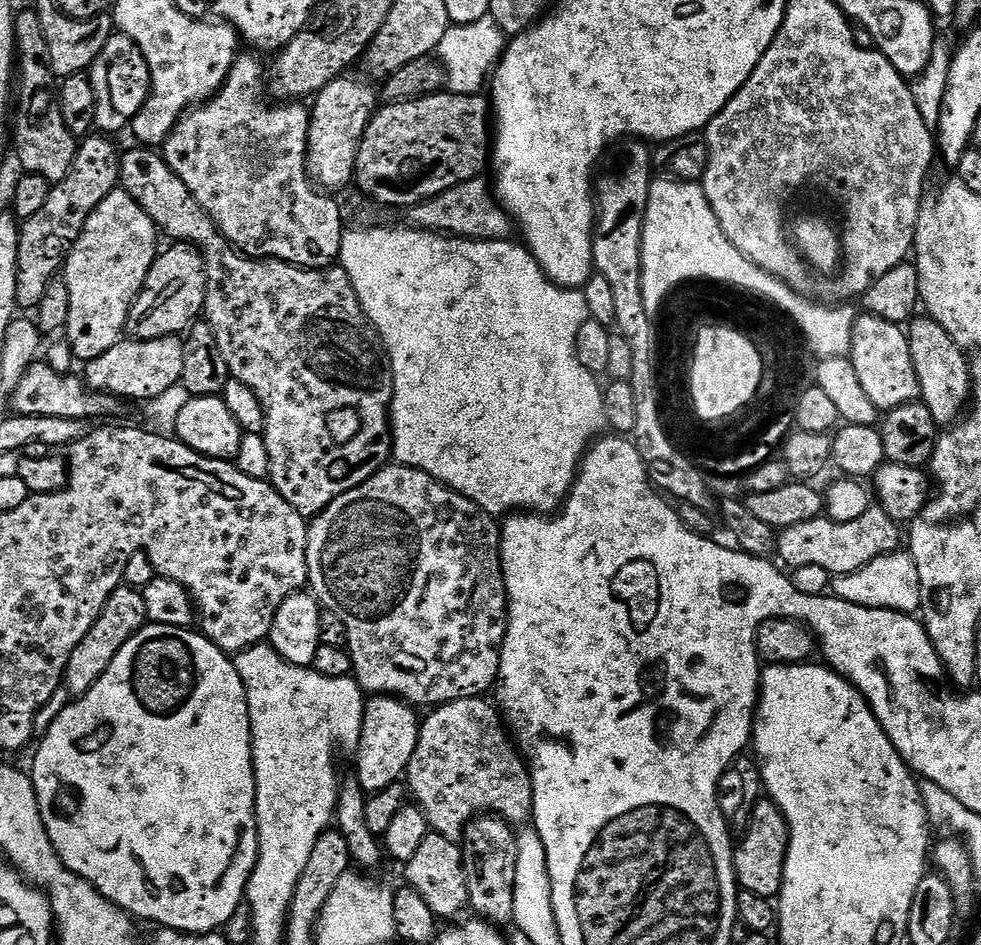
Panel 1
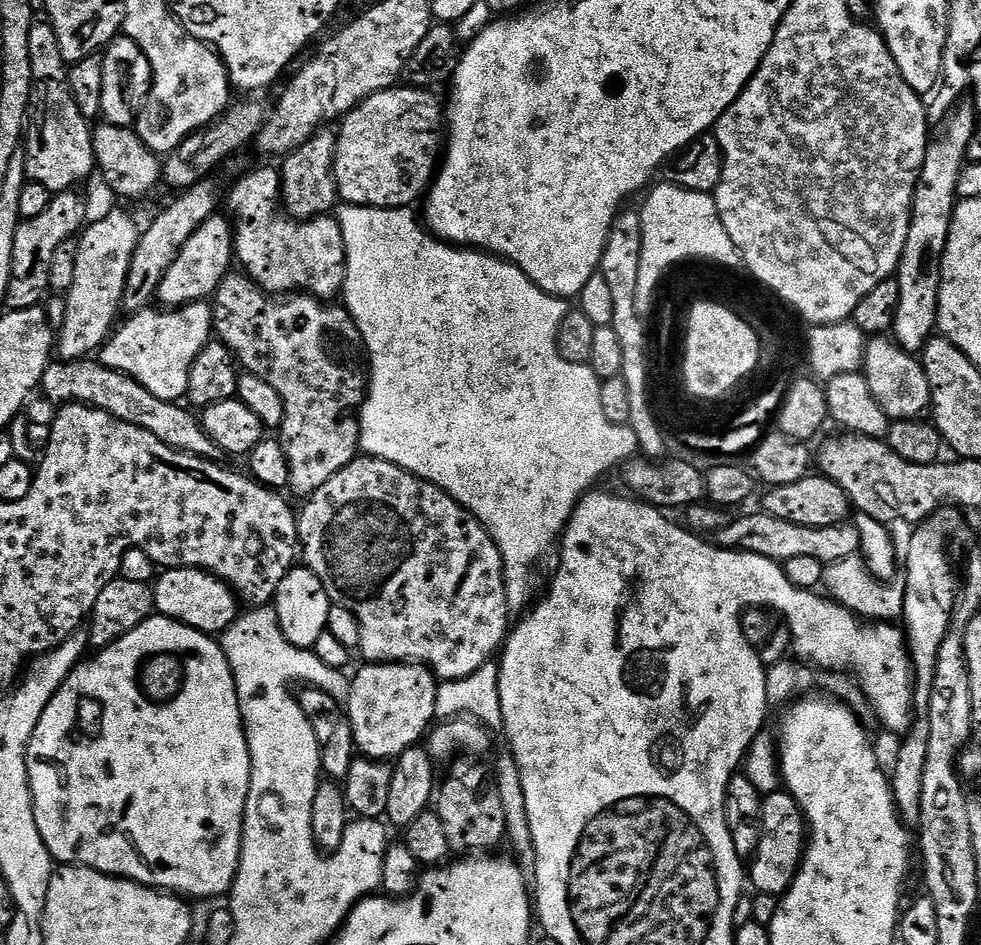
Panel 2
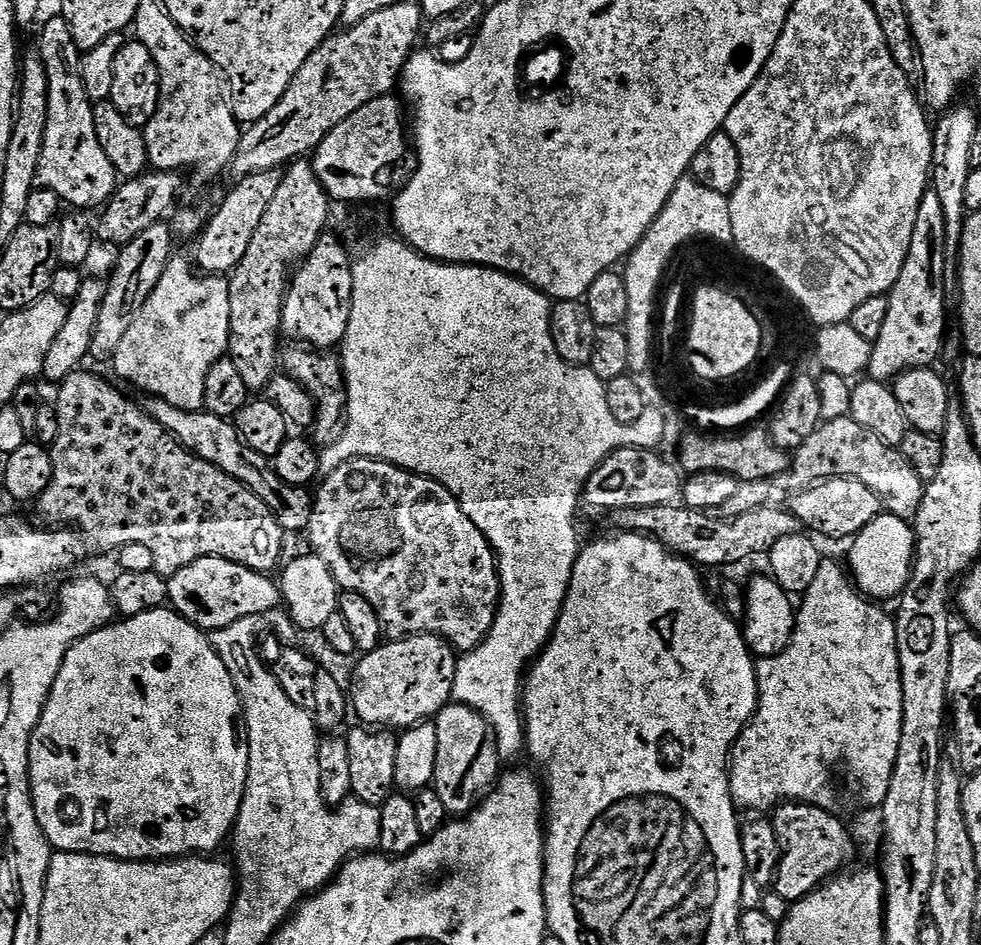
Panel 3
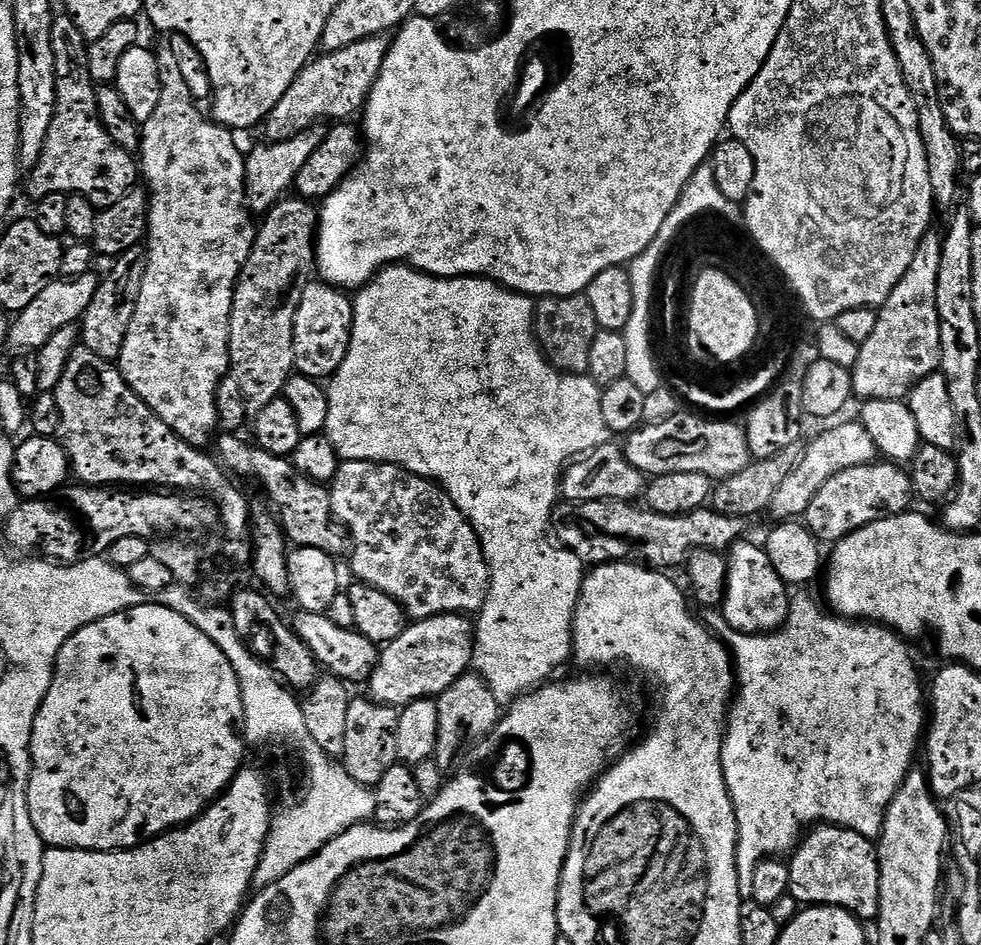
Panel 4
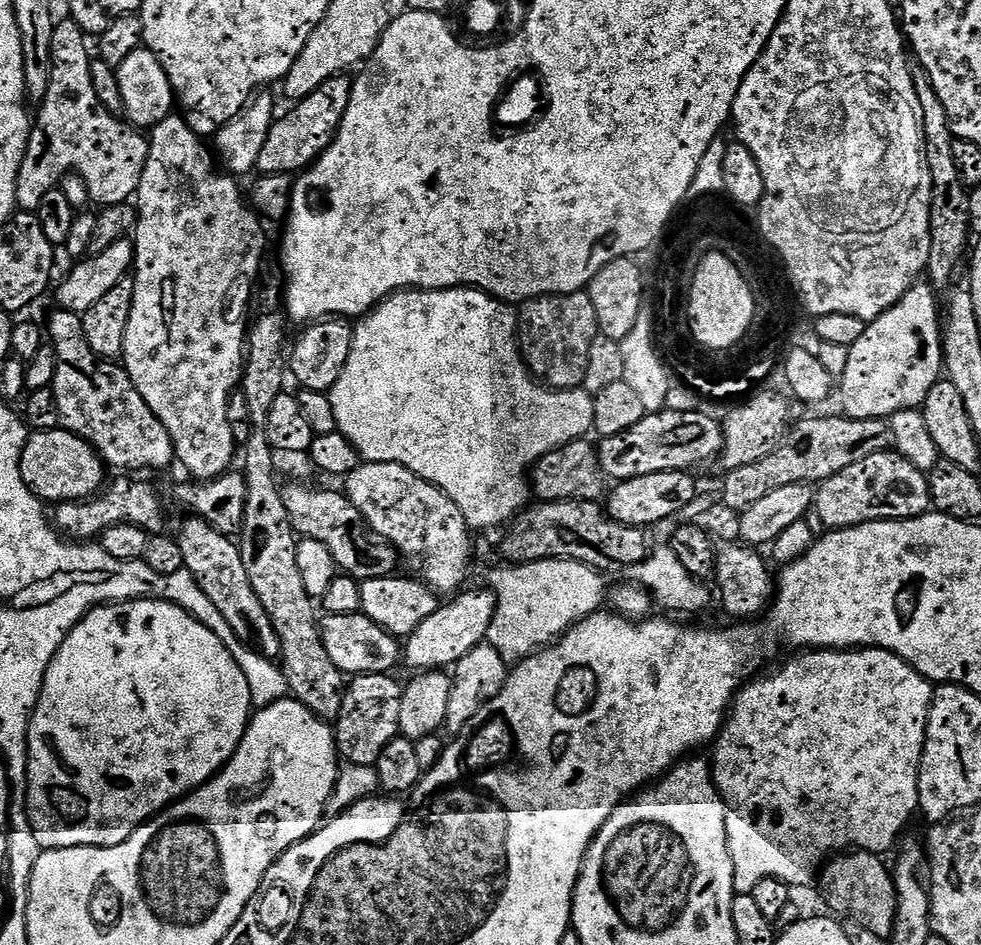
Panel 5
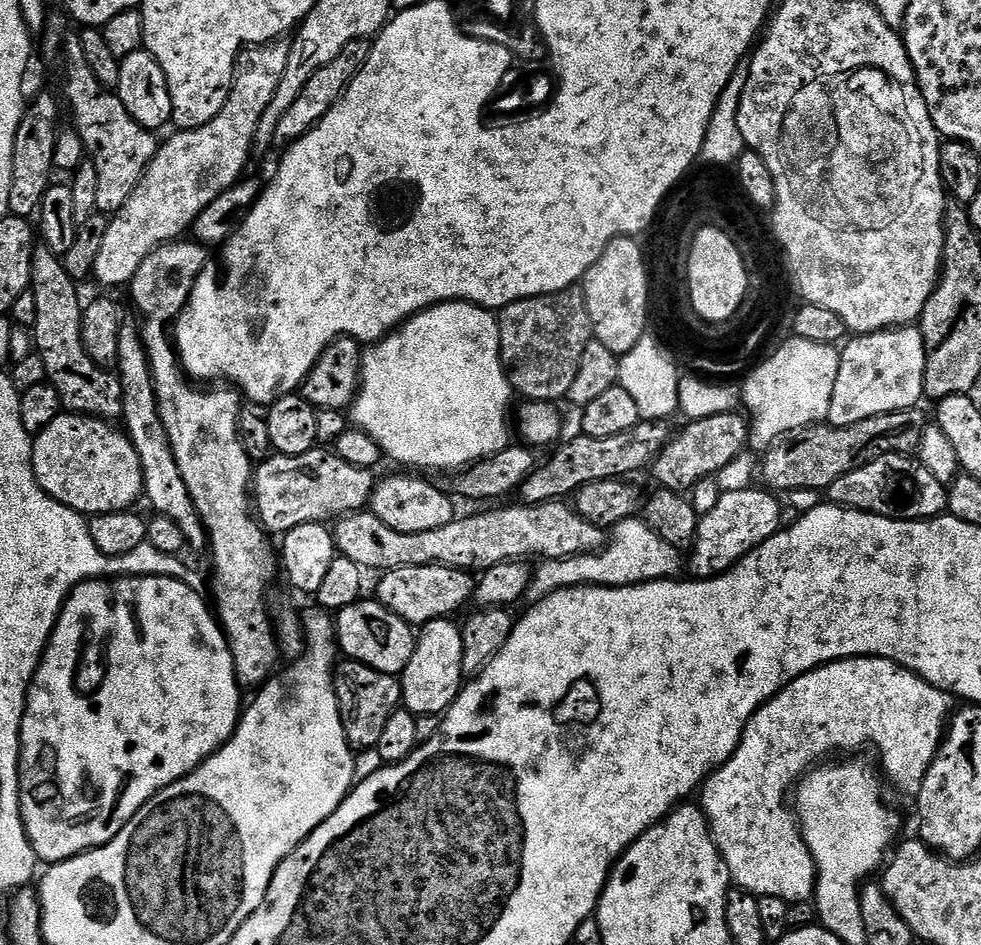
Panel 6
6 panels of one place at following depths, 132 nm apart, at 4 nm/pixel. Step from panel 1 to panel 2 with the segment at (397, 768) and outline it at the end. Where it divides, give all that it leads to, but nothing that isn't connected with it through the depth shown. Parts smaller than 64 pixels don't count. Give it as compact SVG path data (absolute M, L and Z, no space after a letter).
M368 662L363 666L351 677L346 697L355 747L361 757L392 762L406 749L417 747L433 727L438 677L431 668L415 662Z

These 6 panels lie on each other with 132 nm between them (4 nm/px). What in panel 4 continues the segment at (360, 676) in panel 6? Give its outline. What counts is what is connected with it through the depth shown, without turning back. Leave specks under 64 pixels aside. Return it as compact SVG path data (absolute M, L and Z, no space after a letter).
M364 696L353 698L350 710L346 710L346 750L342 763L354 782L375 789L376 784L382 782L382 774L386 774L386 770L398 762L396 755L400 714L393 705Z

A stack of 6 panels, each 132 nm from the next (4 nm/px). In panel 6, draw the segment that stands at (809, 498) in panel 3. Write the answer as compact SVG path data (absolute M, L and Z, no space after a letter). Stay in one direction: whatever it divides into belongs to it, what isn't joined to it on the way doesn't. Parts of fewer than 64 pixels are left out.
M891 452L885 456L879 456L858 470L850 470L850 474L842 474L842 478L838 478L826 490L826 496L831 503L836 504L839 508L853 508L855 512L869 512L875 516L888 516L892 520L933 520L935 516L945 515L948 510L948 490L946 485L942 482L938 482L938 478L934 478L934 474L930 474L930 470L926 470L926 466L922 466L919 459L913 458L908 454L901 454L898 452Z

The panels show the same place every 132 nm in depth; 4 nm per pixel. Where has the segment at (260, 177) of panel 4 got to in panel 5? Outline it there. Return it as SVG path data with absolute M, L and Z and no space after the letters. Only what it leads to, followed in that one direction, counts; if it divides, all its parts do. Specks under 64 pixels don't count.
M348 74L330 78L322 82L314 94L306 94L306 98L295 101L285 116L277 115L270 126L270 134L266 134L262 154L258 154L256 168L266 176L299 174L321 156L332 145L336 131L342 126L346 106L350 106L352 82L353 77Z

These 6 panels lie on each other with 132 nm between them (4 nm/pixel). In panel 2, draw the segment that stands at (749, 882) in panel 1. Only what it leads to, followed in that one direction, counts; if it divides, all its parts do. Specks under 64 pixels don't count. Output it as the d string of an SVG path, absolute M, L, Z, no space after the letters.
M777 790L763 797L762 806L762 837L756 855L750 864L750 884L756 892L765 892L777 898L792 887L796 873L806 853L806 841L810 836L810 828L806 823L804 813L796 803L791 792Z

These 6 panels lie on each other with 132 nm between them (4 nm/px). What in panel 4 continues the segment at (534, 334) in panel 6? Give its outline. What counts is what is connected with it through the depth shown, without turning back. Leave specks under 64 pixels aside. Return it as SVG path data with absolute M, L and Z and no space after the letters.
M587 295L545 296L537 299L534 304L534 331L544 359L557 372L574 376L587 373L590 366L590 346L597 332L601 331Z

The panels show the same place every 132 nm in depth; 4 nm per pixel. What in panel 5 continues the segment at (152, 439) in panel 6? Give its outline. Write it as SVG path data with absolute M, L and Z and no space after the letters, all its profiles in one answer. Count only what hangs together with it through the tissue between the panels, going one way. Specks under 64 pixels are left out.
M192 514L189 517L189 520L181 522L180 533L175 533L174 536L182 550L184 571L195 578L206 596L210 598L210 602L221 611L222 618L230 623L230 628L244 645L248 647L253 645L252 638L255 632L259 651L270 658L275 657L279 653L280 644L265 607L254 594L250 578L246 574L239 543L233 537L223 536L216 528L210 527L203 516Z

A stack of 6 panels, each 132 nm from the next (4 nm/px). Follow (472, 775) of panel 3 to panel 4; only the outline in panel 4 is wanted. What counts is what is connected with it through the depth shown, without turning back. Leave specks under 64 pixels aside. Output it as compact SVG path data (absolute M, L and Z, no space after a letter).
M469 670L457 678L440 696L435 697L438 706L438 742L435 760L440 768L448 770L460 756L460 751L471 749L493 732L502 715L501 701L490 690L487 682Z

